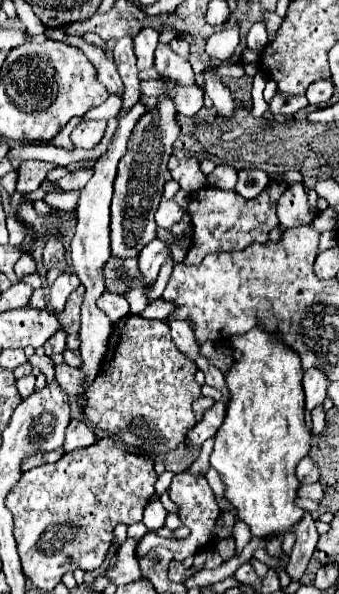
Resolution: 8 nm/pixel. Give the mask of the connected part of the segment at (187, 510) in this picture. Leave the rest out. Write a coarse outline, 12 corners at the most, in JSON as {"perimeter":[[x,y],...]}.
{"perimeter":[[177,473],[169,485],[187,539],[147,532],[137,559],[156,546],[177,561],[211,549],[221,511],[205,475]]}

